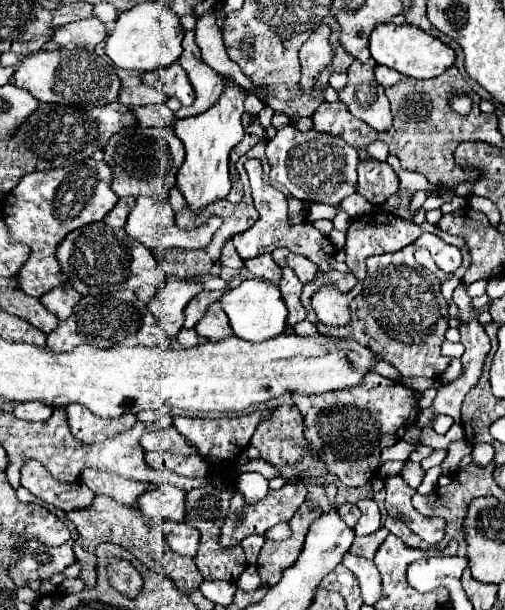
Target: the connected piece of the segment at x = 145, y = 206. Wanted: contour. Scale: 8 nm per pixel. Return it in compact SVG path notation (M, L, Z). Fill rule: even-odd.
M138 197L136 199L136 207L130 211L128 221L124 225L124 231L138 243L146 245L150 251L154 249L170 249L170 247L186 247L186 249L200 249L204 245L210 243L212 235L218 231L220 227L220 217L210 217L210 221L206 221L206 225L192 229L192 231L184 231L178 229L174 223L174 213L170 203L158 203L150 197Z

